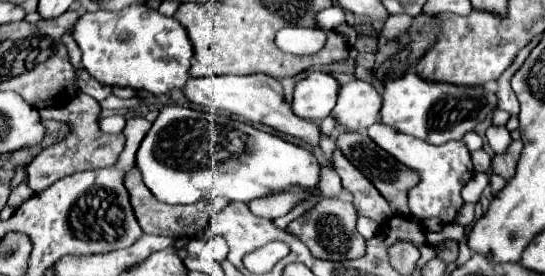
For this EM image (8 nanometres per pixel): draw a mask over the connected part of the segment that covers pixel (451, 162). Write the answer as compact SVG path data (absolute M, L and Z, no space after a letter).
M377 122L369 128L369 138L381 146L385 152L389 152L395 160L405 164L407 168L415 170L419 174L419 184L409 190L409 210L413 216L419 216L421 220L427 218L441 218L441 222L449 224L455 220L457 212L463 206L461 190L473 176L473 162L471 154L463 140L451 140L441 146L431 146L415 136L407 136L401 132L395 132L393 128L387 128L385 124Z

